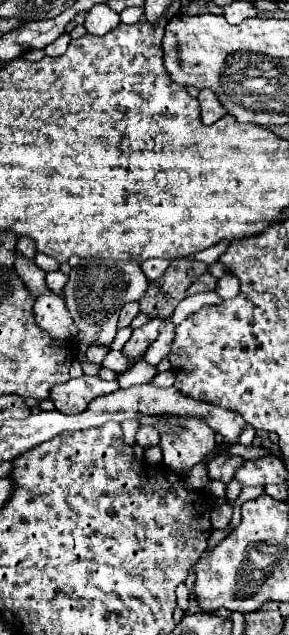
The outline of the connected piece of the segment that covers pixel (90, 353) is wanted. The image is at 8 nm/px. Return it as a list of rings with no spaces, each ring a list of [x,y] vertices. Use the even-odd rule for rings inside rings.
[[[93,344],[93,346],[90,346],[87,349],[85,356],[90,362],[101,364],[107,353],[108,348],[105,348],[105,346],[97,346],[97,344]]]

